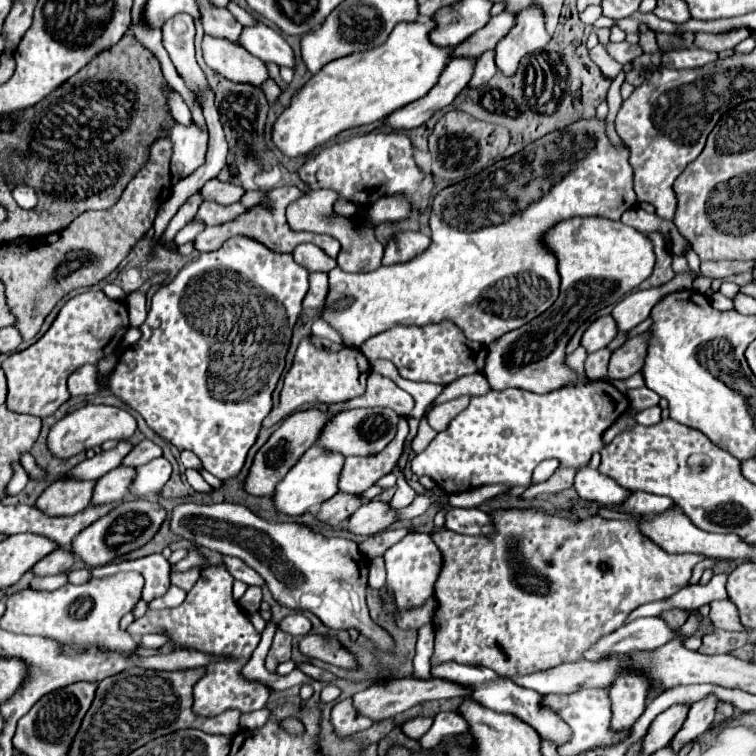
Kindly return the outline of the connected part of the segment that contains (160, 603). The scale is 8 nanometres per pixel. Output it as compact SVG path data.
M172 586L164 596L152 600L152 602L148 604L148 608L154 608L154 610L174 608L174 606L180 606L180 604L184 602L184 598L186 598L186 592L184 592L182 588L178 588L178 586Z

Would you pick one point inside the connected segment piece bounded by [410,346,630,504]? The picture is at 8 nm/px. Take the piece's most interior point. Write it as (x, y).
(501, 437)

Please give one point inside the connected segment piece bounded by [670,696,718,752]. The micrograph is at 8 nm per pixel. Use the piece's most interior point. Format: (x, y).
(701, 715)

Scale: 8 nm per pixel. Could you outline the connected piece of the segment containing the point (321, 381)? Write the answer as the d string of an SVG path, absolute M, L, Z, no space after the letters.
M304 338L294 354L294 362L290 370L284 376L284 388L280 392L280 402L272 412L264 418L262 426L270 428L278 422L282 422L286 416L296 412L300 406L316 406L316 404L336 404L336 402L346 402L356 396L362 396L366 392L366 380L370 376L370 362L362 356L356 354L354 348L344 348L338 354L326 354L314 348L314 344Z

